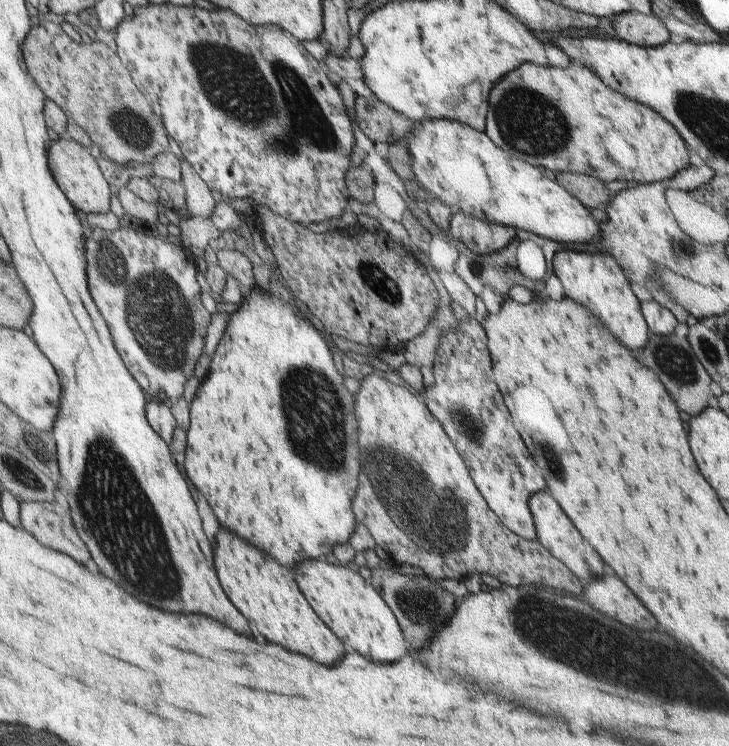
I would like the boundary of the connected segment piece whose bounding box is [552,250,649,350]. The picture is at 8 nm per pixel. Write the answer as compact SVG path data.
M557 251L552 258L552 269L563 284L565 296L581 303L593 316L597 316L615 338L621 338L631 350L639 350L648 340L648 325L643 309L631 289L623 268L609 253Z

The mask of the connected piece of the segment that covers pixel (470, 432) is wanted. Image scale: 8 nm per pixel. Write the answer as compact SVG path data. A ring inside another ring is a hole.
M473 317L457 320L452 331L438 338L432 364L434 383L423 387L418 398L442 426L467 467L475 488L501 524L522 539L535 541L528 500L532 494L543 491L545 482L513 428L496 382L493 382L487 334L480 323Z

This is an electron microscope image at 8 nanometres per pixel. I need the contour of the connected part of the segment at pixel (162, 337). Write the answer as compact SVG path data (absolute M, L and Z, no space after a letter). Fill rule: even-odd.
M94 227L89 237L89 286L93 286L93 298L97 298L97 304L103 308L105 292L109 292L111 286L109 280L127 286L127 322L133 328L139 344L145 348L145 352L157 366L182 370L187 378L193 378L193 374L197 374L197 362L201 362L208 328L213 318L211 312L203 306L203 301L208 297L201 292L201 284L197 280L198 266L189 260L185 249L183 244L173 244L173 239L168 241L145 227L136 233L125 227L115 232Z

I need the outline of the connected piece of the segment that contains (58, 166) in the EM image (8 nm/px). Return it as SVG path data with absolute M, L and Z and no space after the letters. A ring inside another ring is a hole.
M60 137L51 143L49 149L49 164L52 173L57 176L57 184L65 194L69 194L72 203L79 210L89 213L108 213L111 210L111 188L107 177L100 167L98 159L93 158L93 154L87 150L79 141L70 137Z

